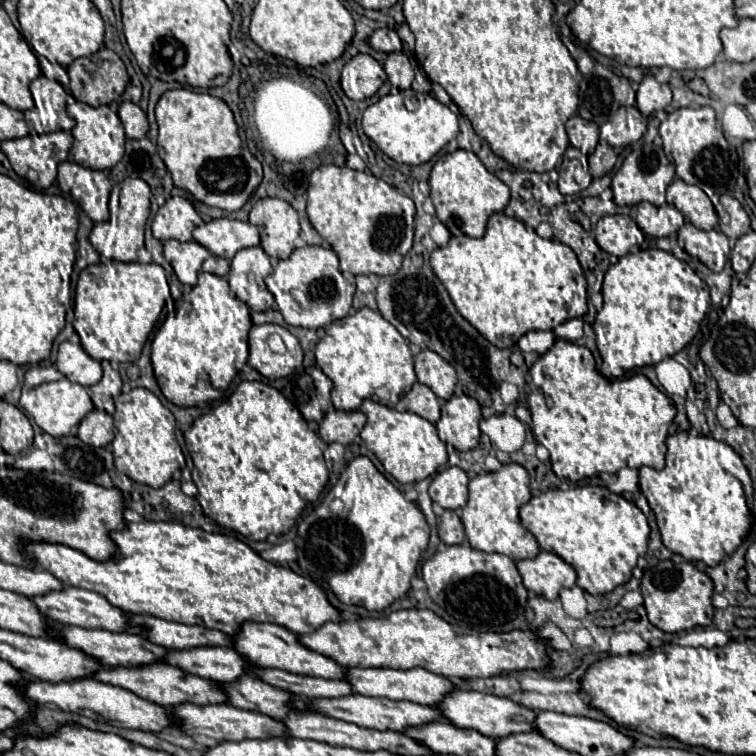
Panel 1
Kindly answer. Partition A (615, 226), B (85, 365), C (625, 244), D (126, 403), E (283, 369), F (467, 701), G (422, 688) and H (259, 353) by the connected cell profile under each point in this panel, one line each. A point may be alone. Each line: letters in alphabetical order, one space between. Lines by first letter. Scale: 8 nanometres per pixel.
A C
B
D
E H
F
G

